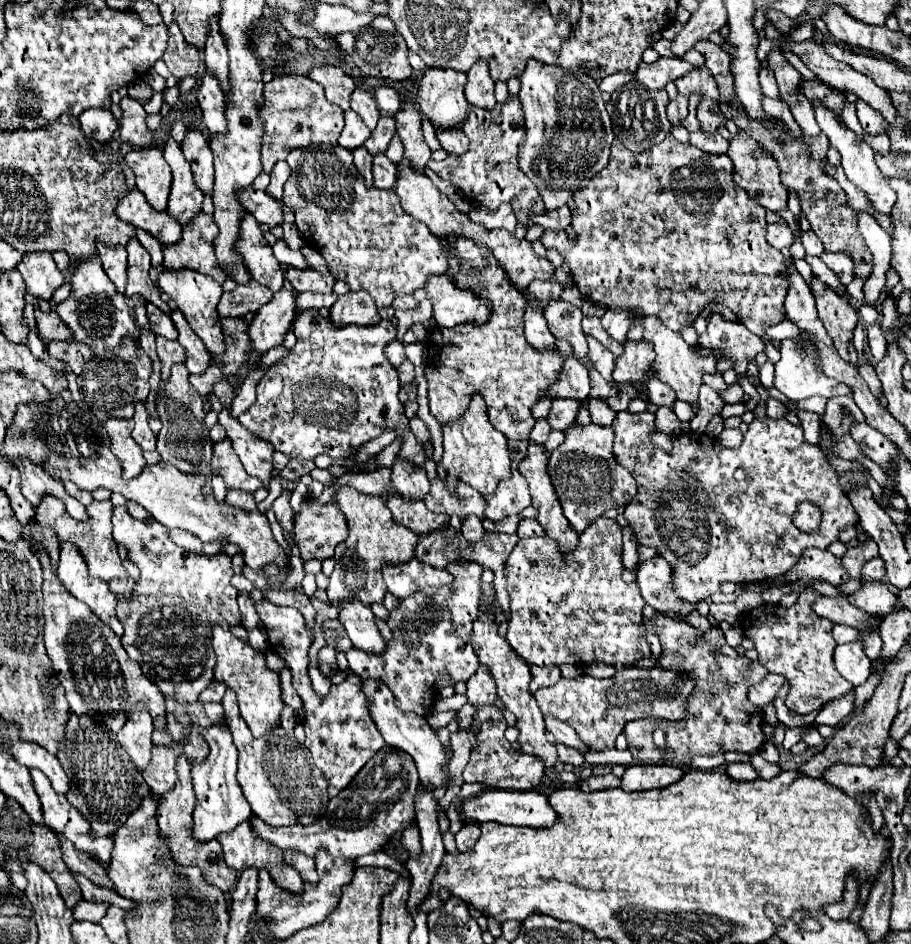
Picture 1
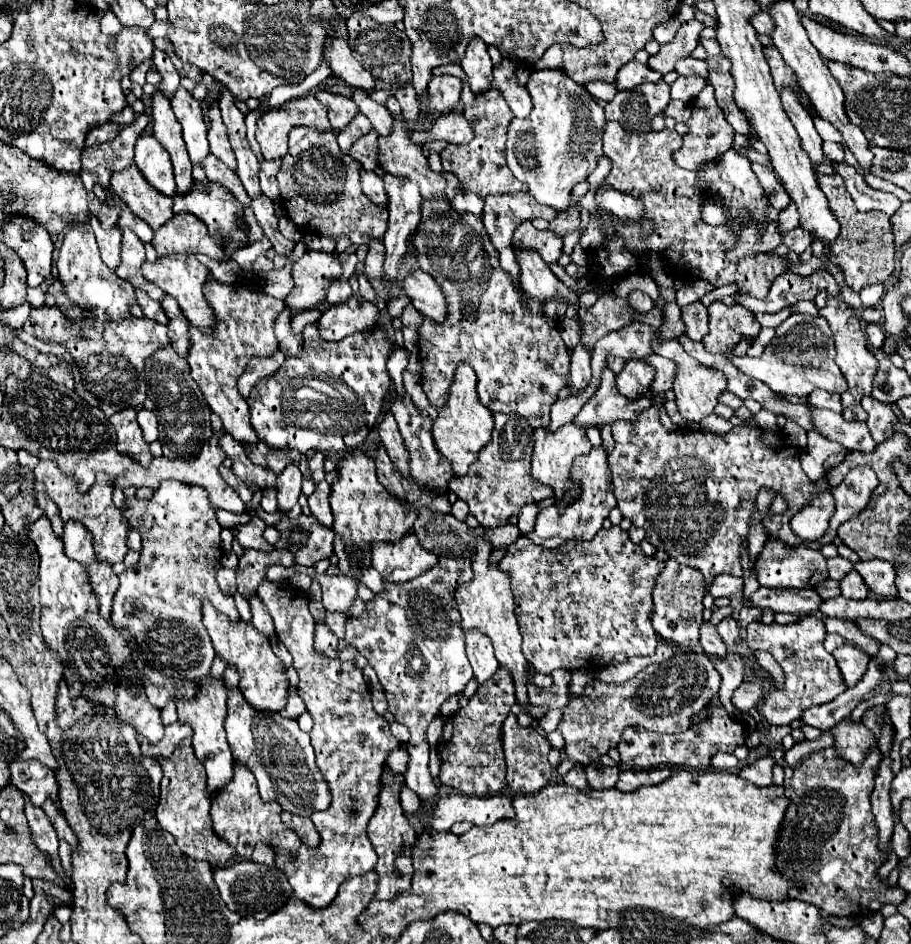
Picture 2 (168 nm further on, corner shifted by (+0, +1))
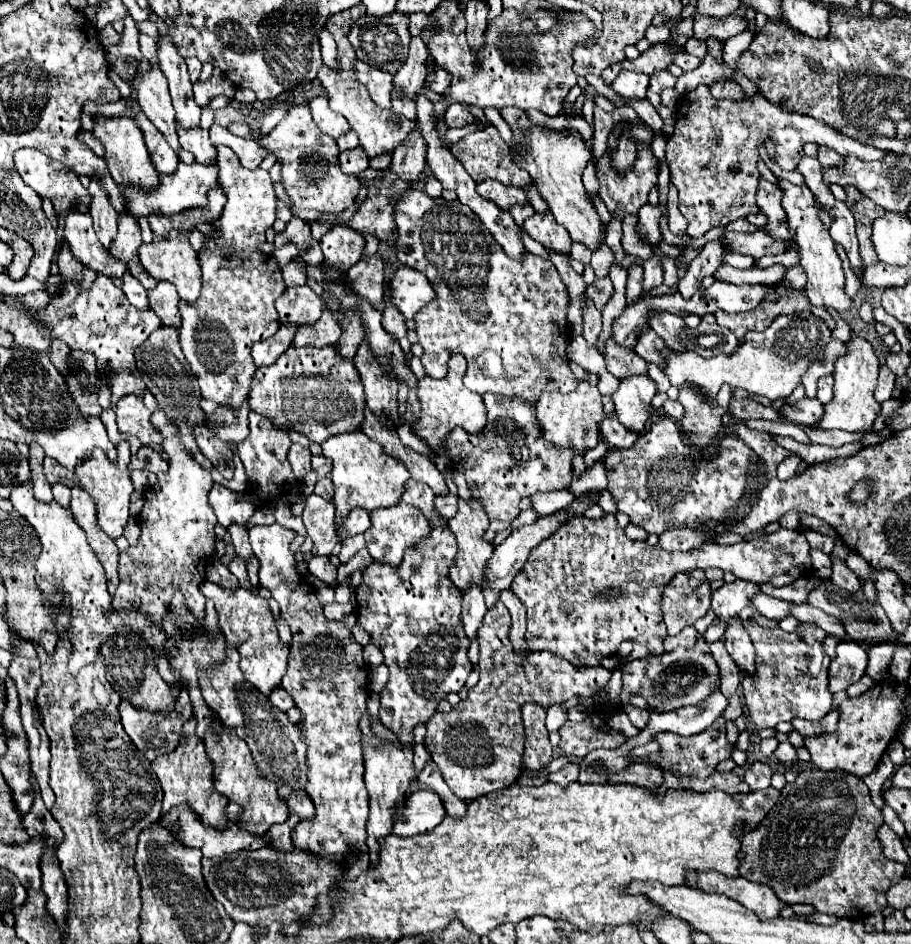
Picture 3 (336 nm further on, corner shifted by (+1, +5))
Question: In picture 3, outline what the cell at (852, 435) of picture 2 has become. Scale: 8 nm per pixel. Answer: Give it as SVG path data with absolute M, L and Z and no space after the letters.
M799 399L797 403L779 409L779 413L795 425L803 423L813 427L823 419L823 405L819 399Z

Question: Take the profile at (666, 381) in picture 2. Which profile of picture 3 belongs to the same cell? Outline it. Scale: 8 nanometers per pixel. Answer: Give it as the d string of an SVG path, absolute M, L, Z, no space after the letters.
M653 329L645 331L639 337L637 345L635 345L635 351L637 351L639 357L643 357L647 363L655 363L659 367L665 367L665 357L661 355L663 349L667 349L667 345L665 345L665 341Z

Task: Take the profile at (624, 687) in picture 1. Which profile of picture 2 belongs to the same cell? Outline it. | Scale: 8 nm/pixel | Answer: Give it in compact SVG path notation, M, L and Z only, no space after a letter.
M704 653L674 655L668 661L664 661L662 667L658 663L648 665L634 679L620 683L620 685L614 685L614 683L608 685L598 679L592 679L588 683L584 695L576 697L576 699L570 697L570 705L564 709L564 717L558 725L558 731L562 733L562 737L566 741L564 751L572 761L588 765L590 761L598 761L602 755L606 755L608 749L618 747L618 743L622 739L622 731L630 725L642 725L644 729L650 729L656 733L680 733L684 729L688 729L690 715L702 711L704 705L712 697L718 695L718 689L720 689L720 673L716 671L714 663Z

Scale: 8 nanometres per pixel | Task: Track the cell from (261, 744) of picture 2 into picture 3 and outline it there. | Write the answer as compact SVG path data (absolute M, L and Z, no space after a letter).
M227 649L225 663L215 671L209 669L205 675L201 675L201 691L209 707L213 707L213 711L217 711L221 717L223 725L235 729L237 737L245 739L263 779L273 781L277 787L283 785L289 789L303 789L307 785L307 741L301 725L289 721L287 713L279 711L265 695L245 683L245 677L239 669L237 651Z

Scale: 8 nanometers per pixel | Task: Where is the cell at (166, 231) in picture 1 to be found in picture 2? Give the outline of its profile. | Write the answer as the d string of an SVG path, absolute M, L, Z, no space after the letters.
M134 163L112 173L110 189L154 231L172 219L172 197L166 197L150 187Z

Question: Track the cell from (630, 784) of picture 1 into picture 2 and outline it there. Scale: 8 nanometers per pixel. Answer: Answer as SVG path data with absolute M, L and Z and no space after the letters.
M664 767L664 769L650 769L650 771L630 771L630 769L624 769L620 773L620 781L618 781L616 789L620 789L620 791L636 791L642 785L662 783L670 775L672 775L672 771L668 767Z

